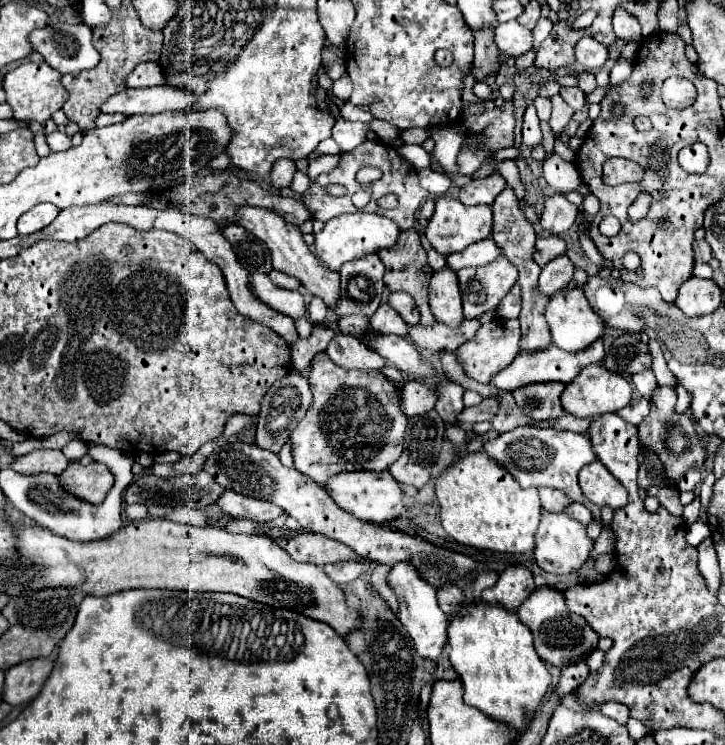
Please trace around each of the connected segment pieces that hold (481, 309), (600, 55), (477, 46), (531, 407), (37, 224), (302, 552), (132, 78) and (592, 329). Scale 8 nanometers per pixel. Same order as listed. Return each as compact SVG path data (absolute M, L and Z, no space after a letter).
M502 255L498 257L498 261L492 261L490 265L458 271L458 281L462 291L464 317L474 319L500 305L500 301L518 281L518 271Z
M582 37L576 45L576 61L584 69L598 73L608 61L608 49L602 43L592 41L592 37Z
M480 27L474 31L474 77L482 81L486 75L500 69L498 65L498 47L494 45L494 29Z
M532 383L520 389L514 389L514 401L524 411L524 415L534 421L558 419L564 415L560 395L564 391L562 383Z
M42 203L36 205L34 209L26 211L20 219L18 219L18 233L20 235L32 235L40 229L44 229L46 225L50 225L54 221L54 217L58 215L58 207L50 205L50 203Z
M300 533L294 535L288 545L286 553L302 563L326 565L326 563L340 563L340 561L360 561L350 547L316 533Z
M140 63L128 77L126 77L126 87L128 89L146 89L162 85L162 69L158 69L158 63Z
M570 289L570 291L558 291L550 297L546 305L546 321L552 333L552 341L570 353L582 351L588 345L592 345L598 337L604 337L606 325L602 325L602 319L590 309L590 303L586 301L586 295L582 289Z

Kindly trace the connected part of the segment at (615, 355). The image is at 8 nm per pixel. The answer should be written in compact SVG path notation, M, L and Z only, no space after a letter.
M620 333L614 337L608 353L602 359L602 365L614 373L634 375L646 367L650 367L652 357L648 353L648 345L642 343L634 333Z

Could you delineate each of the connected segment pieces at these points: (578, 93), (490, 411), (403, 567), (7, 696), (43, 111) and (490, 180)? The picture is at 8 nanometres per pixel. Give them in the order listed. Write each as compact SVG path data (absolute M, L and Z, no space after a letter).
M562 86L560 91L560 96L574 111L580 111L586 105L586 93L580 87Z
M484 399L480 405L474 407L466 407L460 415L458 415L458 423L462 427L470 427L474 423L480 421L490 421L490 417L498 411L498 401L496 399Z
M400 561L396 563L388 575L386 575L388 587L394 591L394 595L398 597L398 617L402 621L402 625L406 627L406 631L410 633L414 647L420 655L436 659L446 643L446 627L448 627L448 619L444 615L444 611L438 607L436 603L436 591L434 587L422 579L422 575L416 571L414 565L410 565L410 561Z
M38 657L24 663L18 663L6 671L4 701L10 705L30 703L42 691L46 679L50 677L54 659Z
M22 63L14 71L6 73L4 77L4 91L6 101L14 109L16 119L30 119L30 121L48 121L54 111L58 111L66 101L66 91L60 85L60 73L54 71L46 63Z
M490 175L484 179L476 179L466 183L460 189L460 201L464 205L492 205L496 195L506 187L506 179L502 175Z

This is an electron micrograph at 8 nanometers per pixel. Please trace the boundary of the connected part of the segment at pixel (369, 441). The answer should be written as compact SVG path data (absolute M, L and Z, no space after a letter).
M318 353L318 357L314 357L308 381L312 387L312 403L308 407L306 417L298 423L298 427L290 433L288 439L288 445L292 447L294 455L294 467L300 473L308 475L318 485L324 485L328 477L340 471L384 471L388 469L388 465L394 463L394 459L400 457L408 419L398 409L400 391L390 385L390 381L386 381L374 369L344 369L336 365L326 353Z

